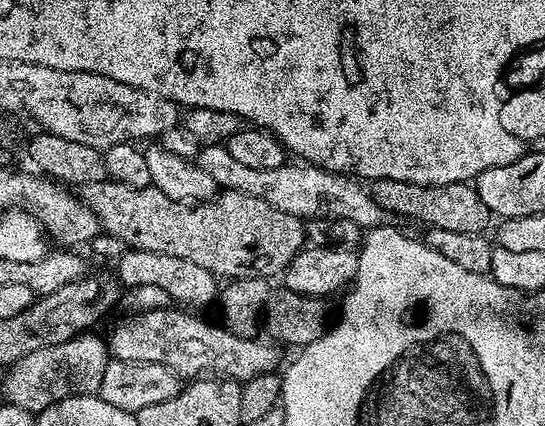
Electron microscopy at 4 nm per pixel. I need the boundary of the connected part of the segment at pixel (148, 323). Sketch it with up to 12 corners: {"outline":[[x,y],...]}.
{"outline":[[176,307],[133,312],[107,336],[122,361],[201,378],[196,357],[238,343]]}

